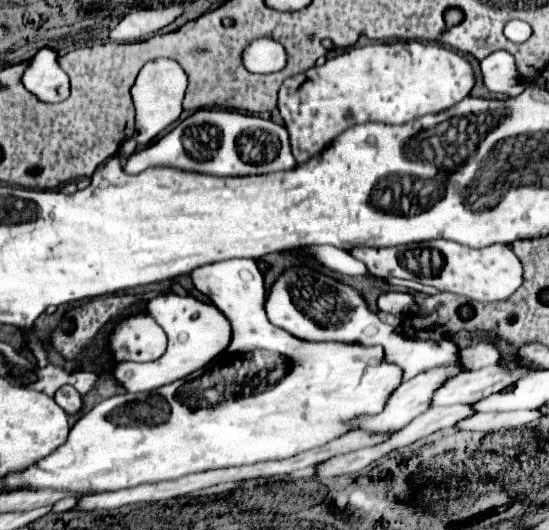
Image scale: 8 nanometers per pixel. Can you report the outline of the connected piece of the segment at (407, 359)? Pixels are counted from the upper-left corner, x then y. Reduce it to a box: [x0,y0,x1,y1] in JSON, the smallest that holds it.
[264,264,458,380]

